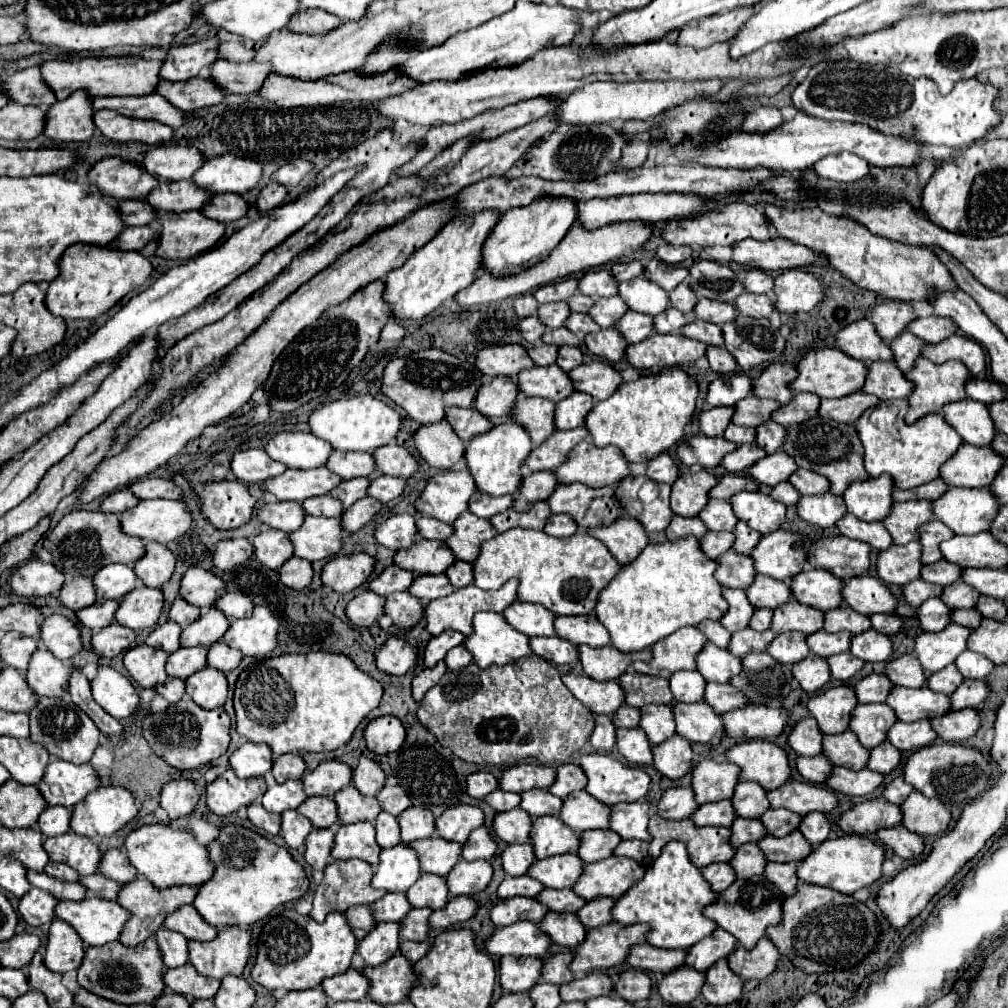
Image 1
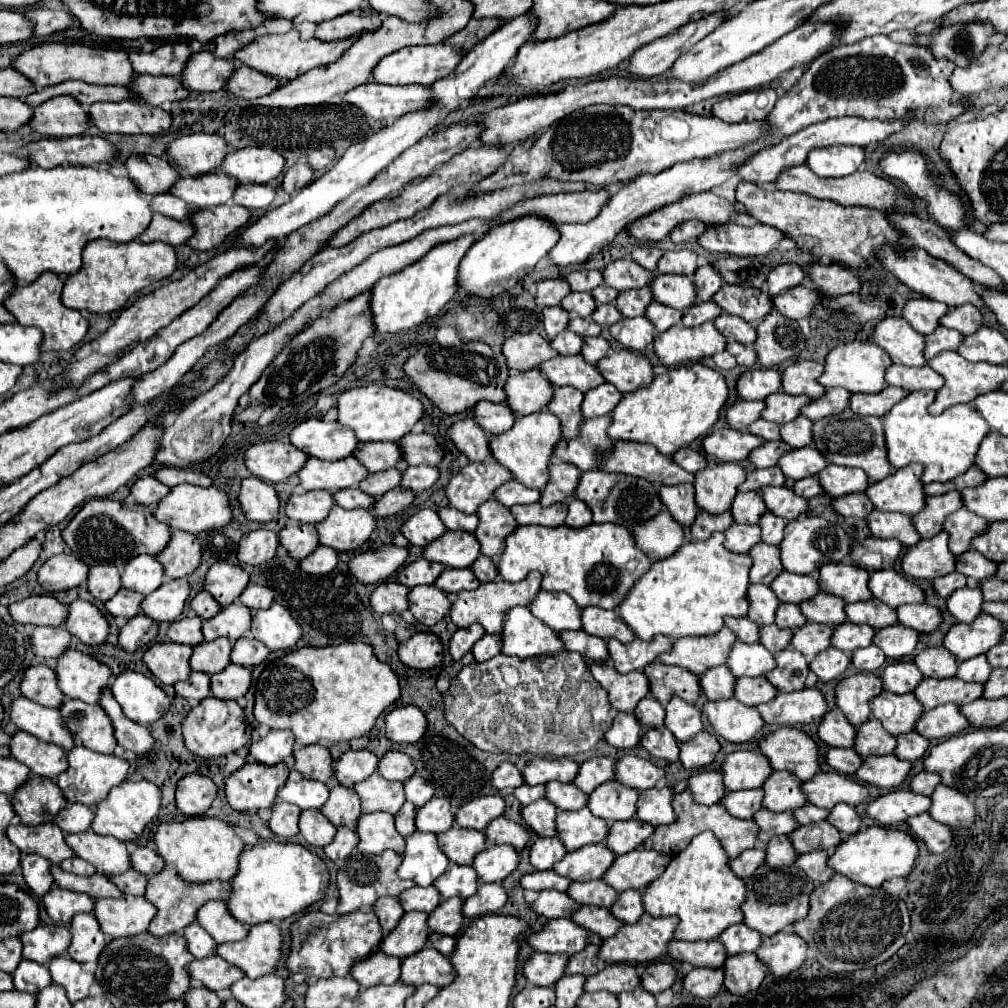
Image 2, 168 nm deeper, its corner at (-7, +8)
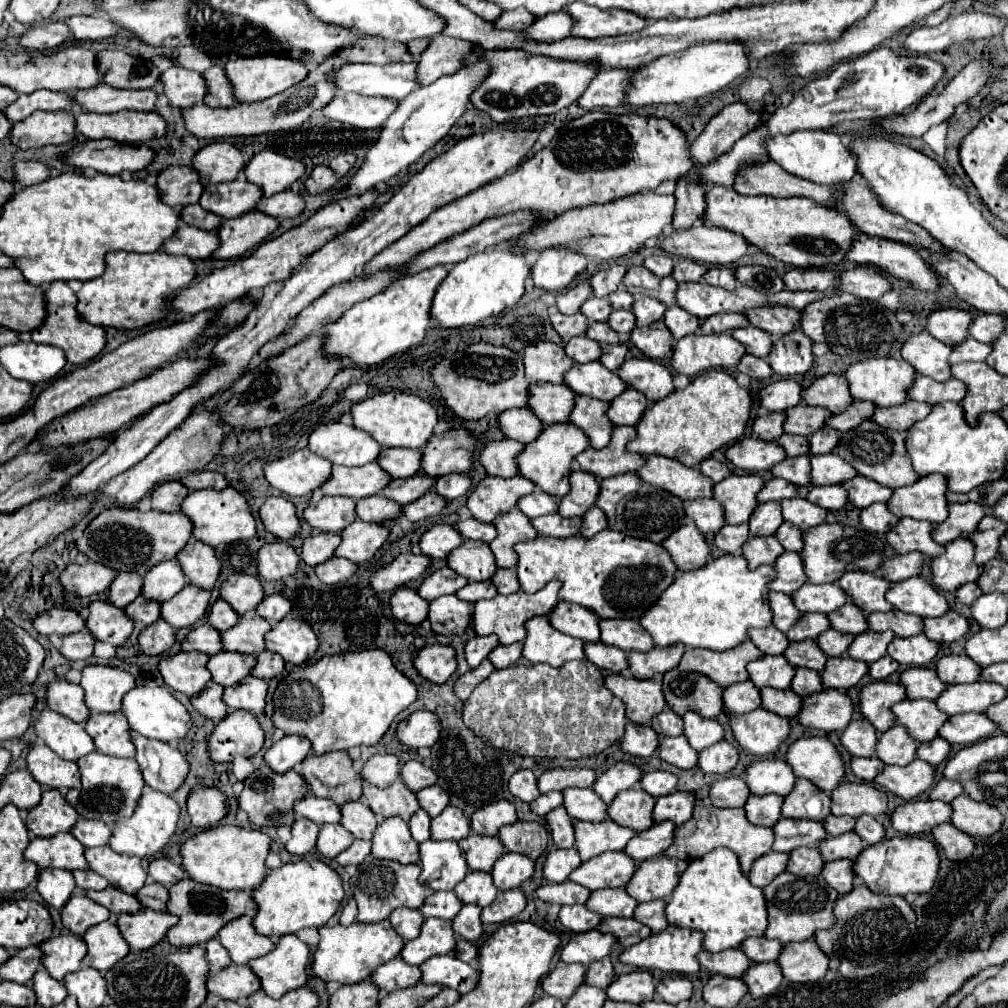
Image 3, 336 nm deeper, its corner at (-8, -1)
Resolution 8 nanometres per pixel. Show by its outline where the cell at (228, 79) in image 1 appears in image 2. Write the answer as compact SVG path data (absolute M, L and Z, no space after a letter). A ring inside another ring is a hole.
M197 52L185 64L181 84L191 92L211 92L223 88L235 66L227 60L215 58L211 52Z

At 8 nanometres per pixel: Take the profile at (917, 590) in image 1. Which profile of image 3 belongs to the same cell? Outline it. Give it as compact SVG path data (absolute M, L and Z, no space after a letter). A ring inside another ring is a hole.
M966 583L964 587L956 589L956 601L964 605L970 605L978 595L982 595L982 591L976 587L976 583Z

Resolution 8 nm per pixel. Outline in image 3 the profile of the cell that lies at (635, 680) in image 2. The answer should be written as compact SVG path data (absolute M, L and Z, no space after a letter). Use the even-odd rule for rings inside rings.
M612 673L604 679L604 683L618 699L622 699L626 705L626 719L636 725L648 725L650 719L658 715L666 705L660 679L640 681Z

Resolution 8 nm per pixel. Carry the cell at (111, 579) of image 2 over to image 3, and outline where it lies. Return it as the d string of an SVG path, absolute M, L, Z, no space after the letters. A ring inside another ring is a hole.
M118 573L108 587L108 603L114 607L126 607L140 595L142 577L138 573Z

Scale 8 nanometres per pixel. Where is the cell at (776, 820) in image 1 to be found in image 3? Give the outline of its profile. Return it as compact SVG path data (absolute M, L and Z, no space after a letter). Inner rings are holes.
M828 815L824 821L822 821L828 837L836 837L836 835L842 835L842 833L848 833L852 831L854 827L854 817L834 817L834 815Z

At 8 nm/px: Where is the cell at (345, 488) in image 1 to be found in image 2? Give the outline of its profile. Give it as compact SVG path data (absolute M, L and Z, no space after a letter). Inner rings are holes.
M391 468L391 470L385 470L385 472L375 472L375 474L369 474L361 484L359 488L375 498L379 498L381 494L397 488L401 482L401 472L397 468Z

